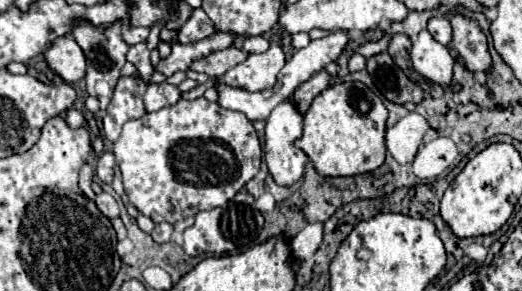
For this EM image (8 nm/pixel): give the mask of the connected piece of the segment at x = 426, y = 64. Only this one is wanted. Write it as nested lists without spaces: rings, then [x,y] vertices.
[[[421,30],[411,48],[413,68],[427,80],[447,86],[453,78],[453,56],[427,30]]]

